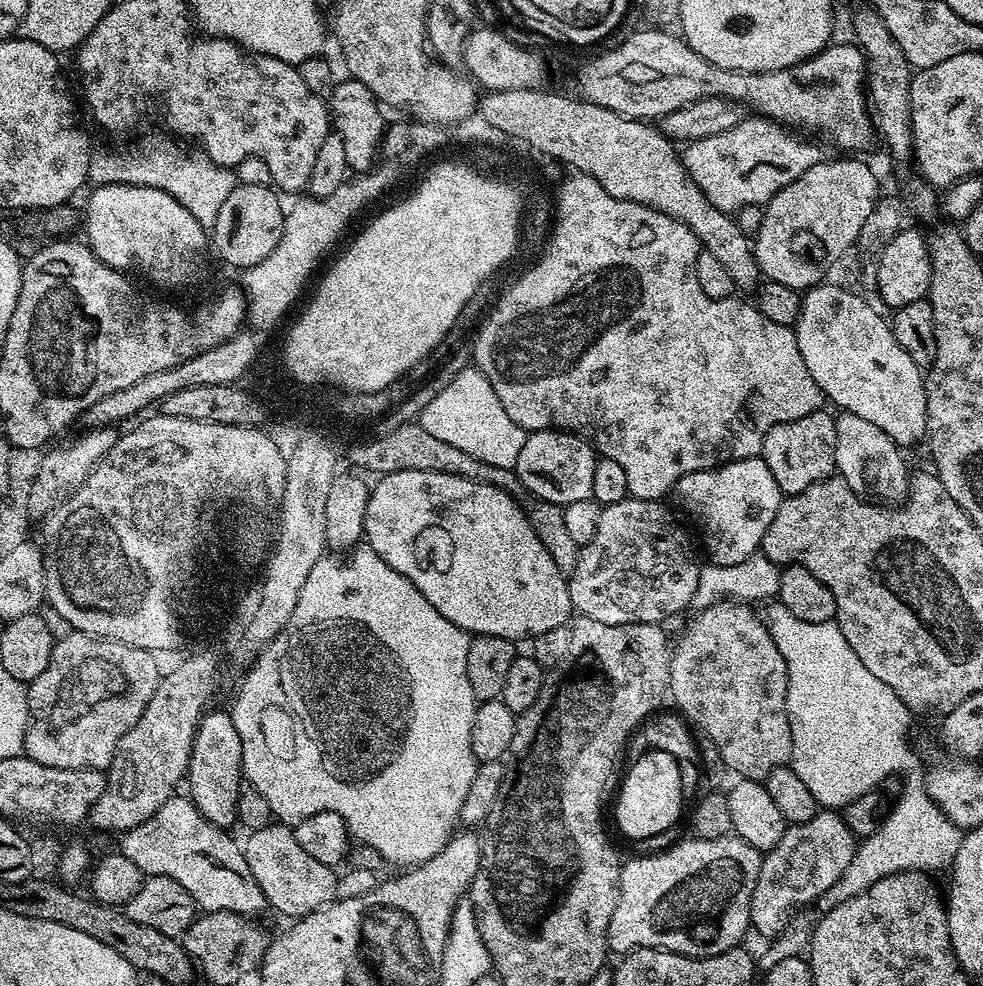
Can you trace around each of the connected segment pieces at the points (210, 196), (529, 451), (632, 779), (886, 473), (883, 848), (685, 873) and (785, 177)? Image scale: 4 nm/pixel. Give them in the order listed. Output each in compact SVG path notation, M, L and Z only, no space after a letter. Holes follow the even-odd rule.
M171 135L148 136L140 144L137 152L100 152L93 155L88 171L89 181L93 185L101 184L137 184L147 188L157 188L170 198L182 202L194 218L205 226L210 226L218 218L218 210L226 203L226 198L235 190L238 183L233 169L224 168L215 159L199 151L184 153Z
M559 430L547 432L530 432L524 437L522 454L518 454L515 474L524 484L525 489L537 500L554 502L558 505L570 502L582 502L592 499L594 490L594 466L596 464L576 464L576 456L584 452L588 441L581 436L573 436ZM564 456L572 460L572 464L564 464Z
M645 751L629 766L620 784L620 793L616 796L616 824L629 841L650 838L650 834L662 834L662 830L677 827L676 819L684 804L686 808L680 761L670 754Z
M841 411L836 416L834 458L836 472L854 490L856 495L872 502L900 502L908 494L910 471L904 465L901 449L878 426Z
M921 798L921 800L897 799L888 819L880 825L880 829L872 836L859 841L850 866L846 866L846 874L842 874L842 878L838 878L838 882L834 882L834 886L830 886L830 890L824 892L818 901L819 907L822 906L821 909L827 910L862 894L862 890L870 890L870 886L874 886L874 882L878 882L890 874L898 874L896 864L908 864L906 872L916 871L912 867L912 864L916 864L916 856L932 856L932 860L936 860L936 864L939 864L942 870L947 869L955 862L965 835L965 829L950 822L950 818L932 800L927 798Z
M729 834L718 838L717 840L698 840L695 838L681 839L680 843L673 844L667 848L665 852L660 852L657 856L638 856L628 858L623 861L620 869L620 893L618 894L618 902L614 906L614 914L610 918L610 926L608 927L608 946L613 953L627 954L635 948L661 948L667 952L677 952L683 956L717 956L726 950L737 947L741 943L740 940L747 932L750 932L752 919L750 918L750 902L754 894L754 886L758 882L758 874L760 873L760 862L762 854L754 846L750 846L741 840L735 834Z
M742 118L738 126L726 130L722 134L714 134L714 138L702 138L691 141L688 149L683 149L682 159L684 169L688 172L695 184L718 210L729 214L735 214L742 206L751 204L767 204L771 196L778 190L782 190L794 178L806 174L810 166L820 163L822 153L816 144L811 144L811 139L800 134L793 134L785 125L777 124L775 120L763 118Z

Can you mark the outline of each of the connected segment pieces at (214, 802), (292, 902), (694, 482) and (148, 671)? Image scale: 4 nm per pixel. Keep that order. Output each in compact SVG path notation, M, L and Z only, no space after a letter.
M208 710L201 715L200 725L196 728L196 737L192 743L192 753L188 759L188 774L186 777L187 795L192 805L217 828L231 829L231 824L237 823L236 803L242 783L242 742L238 738L238 730L234 730L234 722L227 711L212 712Z
M273 822L262 830L248 832L246 838L248 841L243 841L242 847L250 874L254 874L254 882L258 882L265 901L271 907L273 904L282 915L292 916L288 918L308 916L336 899L338 876L333 865L310 858L310 854L302 850L295 831L289 825Z
M760 456L735 460L708 468L704 472L686 474L674 489L680 495L680 504L696 519L704 544L708 547L711 563L718 566L734 566L746 562L746 558L761 551L760 543L778 514L782 493L770 466Z
M75 630L67 634L53 643L50 666L27 685L30 719L23 755L42 762L42 766L62 770L106 770L118 742L142 718L150 698L154 698L162 669L147 648L135 648L121 640L101 640Z

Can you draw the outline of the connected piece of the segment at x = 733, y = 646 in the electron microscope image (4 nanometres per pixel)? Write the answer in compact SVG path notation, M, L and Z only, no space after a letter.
M721 600L718 604L711 604L708 608L699 609L695 613L696 617L685 626L684 633L680 636L680 641L677 644L675 641L674 647L671 649L672 661L670 662L670 674L668 675L668 691L671 699L676 699L676 704L680 707L677 708L679 715L683 716L689 725L695 726L697 729L700 727L699 731L712 739L714 746L718 746L726 766L733 774L746 780L759 780L762 782L776 768L783 768L791 761L792 731L788 725L788 703L786 702L786 694L788 693L786 662L782 658L778 646L774 646L771 627L762 619L761 613L759 616L752 608L755 607L748 602Z

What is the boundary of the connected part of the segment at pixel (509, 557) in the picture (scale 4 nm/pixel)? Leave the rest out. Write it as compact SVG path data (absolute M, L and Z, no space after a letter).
M426 470L390 472L381 475L377 480L380 481L371 489L364 519L364 536L367 547L377 552L391 568L398 570L398 574L410 578L410 582L414 582L414 586L418 586L422 598L426 598L426 602L430 602L430 606L434 606L434 610L438 610L438 614L442 614L442 618L450 618L450 622L454 622L454 626L458 626L463 632L477 636L497 636L513 642L521 642L520 640L524 639L527 641L538 634L546 634L546 630L562 628L569 623L574 609L565 573L560 572L558 566L554 566L554 558L550 558L550 550L546 550L546 546L542 546L542 542L538 542L538 534L534 534L532 523L528 521L527 511L522 504L520 508L521 501L517 497L500 488L495 488L492 484L481 484L479 480L441 472L427 472Z

